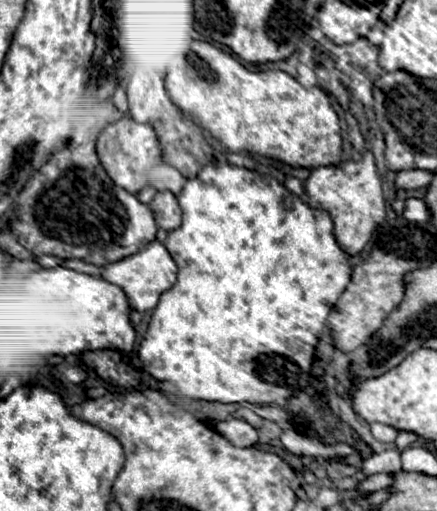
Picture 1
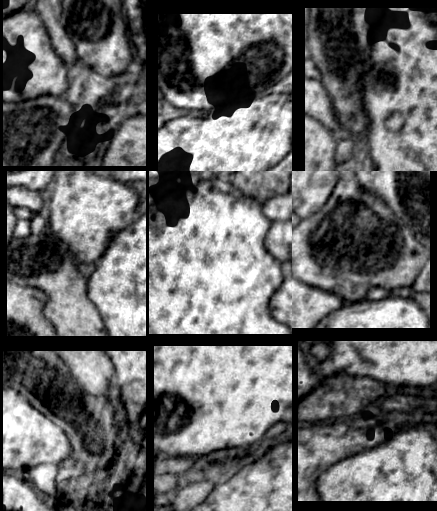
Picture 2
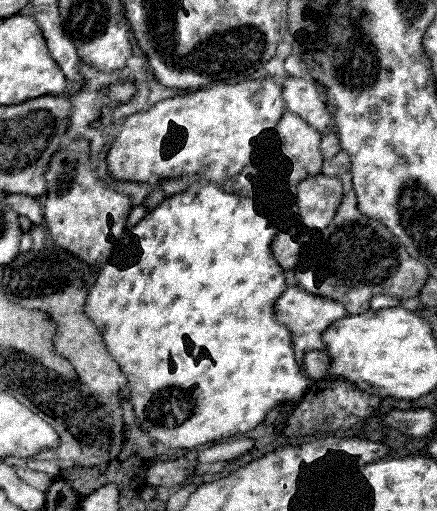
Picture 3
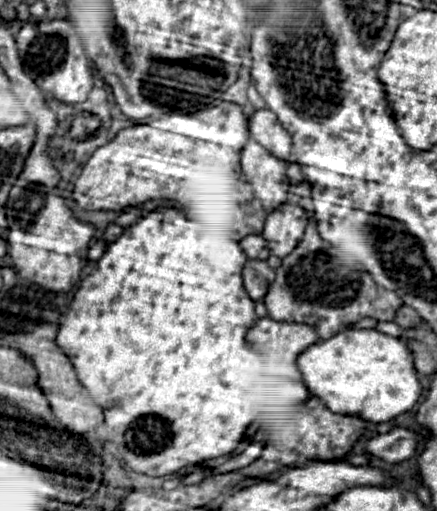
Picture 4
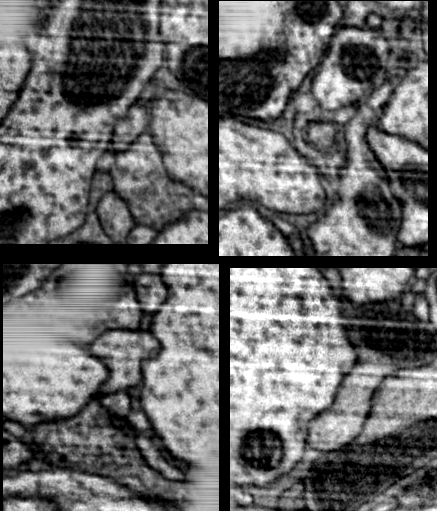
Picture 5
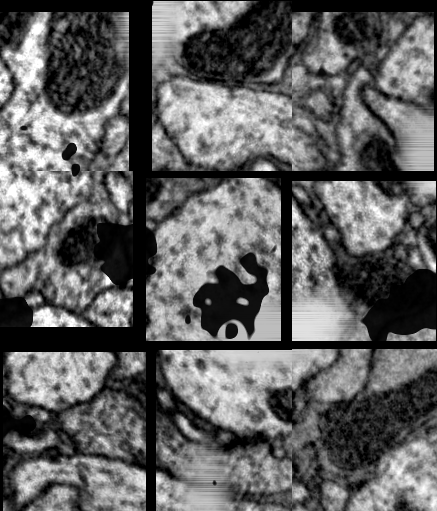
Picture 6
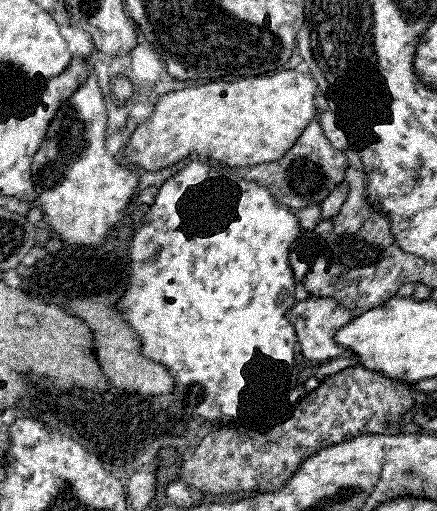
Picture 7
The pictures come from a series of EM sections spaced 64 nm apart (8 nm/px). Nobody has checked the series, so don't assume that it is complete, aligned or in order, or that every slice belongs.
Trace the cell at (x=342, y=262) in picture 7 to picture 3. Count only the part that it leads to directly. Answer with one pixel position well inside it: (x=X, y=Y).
(x=353, y=259)

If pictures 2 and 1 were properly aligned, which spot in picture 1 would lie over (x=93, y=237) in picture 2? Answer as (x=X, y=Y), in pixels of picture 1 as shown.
(x=344, y=221)

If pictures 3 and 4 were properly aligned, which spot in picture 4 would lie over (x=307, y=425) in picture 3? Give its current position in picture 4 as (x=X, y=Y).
(x=278, y=452)

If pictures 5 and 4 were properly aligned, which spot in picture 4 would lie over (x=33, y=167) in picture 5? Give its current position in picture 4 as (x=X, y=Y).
(x=370, y=181)

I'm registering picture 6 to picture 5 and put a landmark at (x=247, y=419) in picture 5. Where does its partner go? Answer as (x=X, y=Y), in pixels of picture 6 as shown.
(x=273, y=380)

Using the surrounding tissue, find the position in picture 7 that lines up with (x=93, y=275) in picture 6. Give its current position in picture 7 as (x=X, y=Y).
(x=342, y=281)

